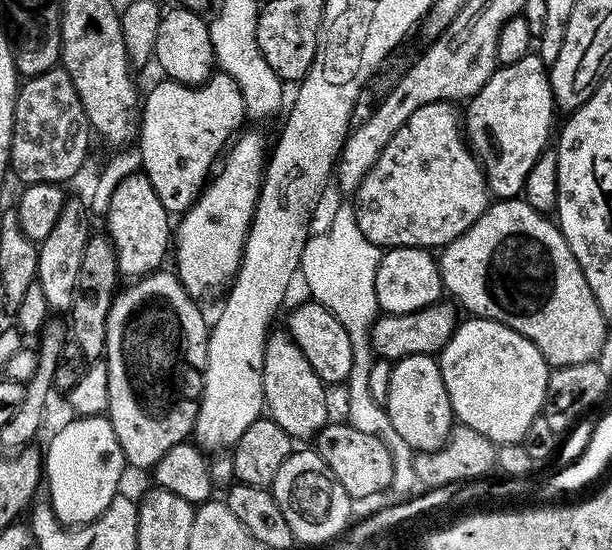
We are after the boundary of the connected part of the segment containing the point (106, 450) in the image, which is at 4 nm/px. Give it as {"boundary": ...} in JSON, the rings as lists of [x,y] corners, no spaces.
{"boundary":[[[80,416],[70,417],[70,422],[66,426],[61,426],[57,430],[57,435],[49,442],[49,447],[44,447],[43,450],[43,478],[47,483],[47,490],[49,486],[49,498],[47,498],[48,505],[53,508],[53,515],[57,517],[58,522],[66,528],[76,528],[78,526],[88,526],[89,523],[94,522],[95,519],[103,513],[111,504],[111,500],[118,497],[119,490],[117,485],[121,482],[121,473],[127,470],[127,463],[125,460],[125,453],[123,448],[119,444],[119,440],[115,436],[115,428],[113,427],[112,421],[105,416],[94,416],[92,418],[83,418]]]}

